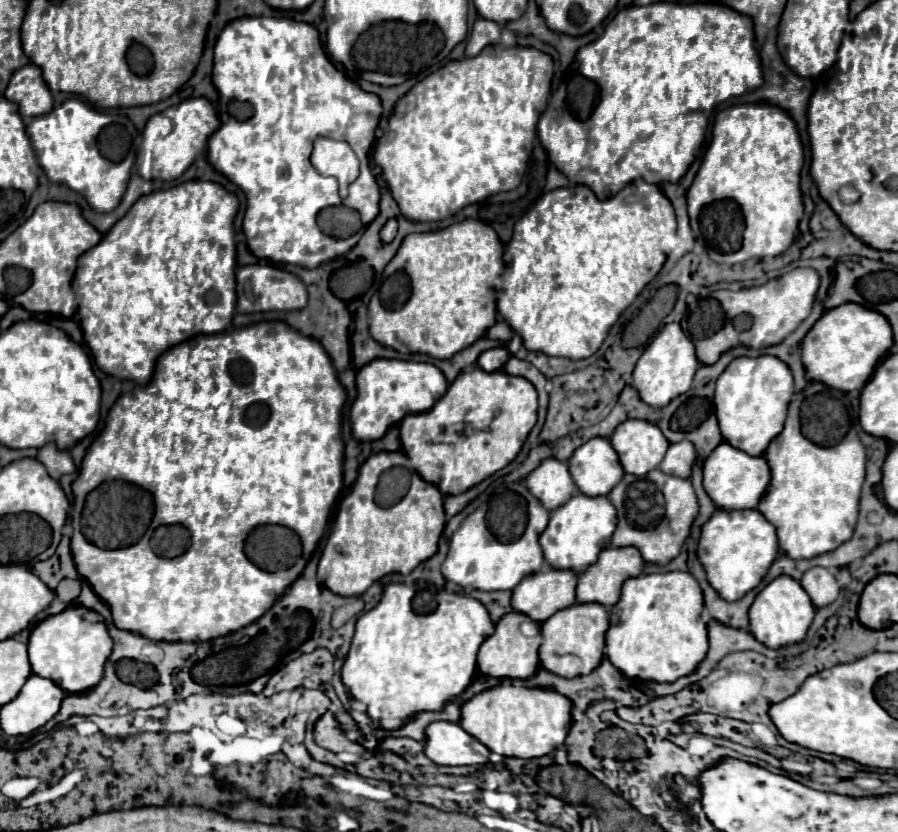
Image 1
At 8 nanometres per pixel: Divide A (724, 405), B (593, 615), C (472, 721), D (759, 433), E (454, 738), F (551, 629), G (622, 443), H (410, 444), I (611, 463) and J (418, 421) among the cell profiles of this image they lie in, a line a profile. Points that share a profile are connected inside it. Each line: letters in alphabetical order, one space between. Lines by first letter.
A D
B F
C
E
G
H J
I

